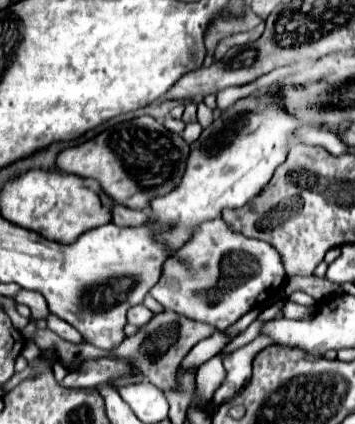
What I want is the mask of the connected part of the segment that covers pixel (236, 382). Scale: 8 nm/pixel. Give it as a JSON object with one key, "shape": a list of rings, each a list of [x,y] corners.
{"shape":[[[255,339],[249,345],[237,349],[235,353],[231,353],[229,357],[223,359],[229,382],[223,382],[216,390],[216,398],[212,399],[214,405],[228,401],[247,385],[247,381],[251,379],[251,359],[253,359],[255,353],[259,353],[267,345],[271,345],[271,343],[267,343],[267,339]]]}

